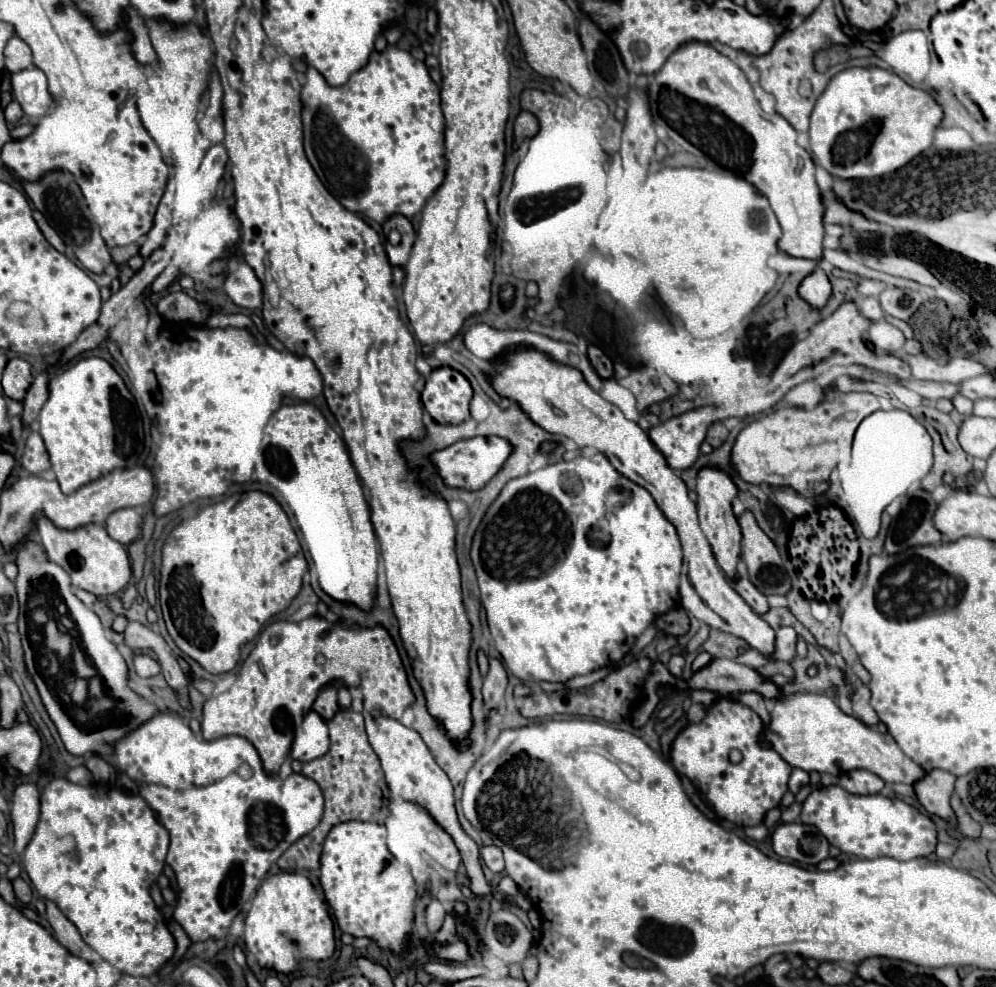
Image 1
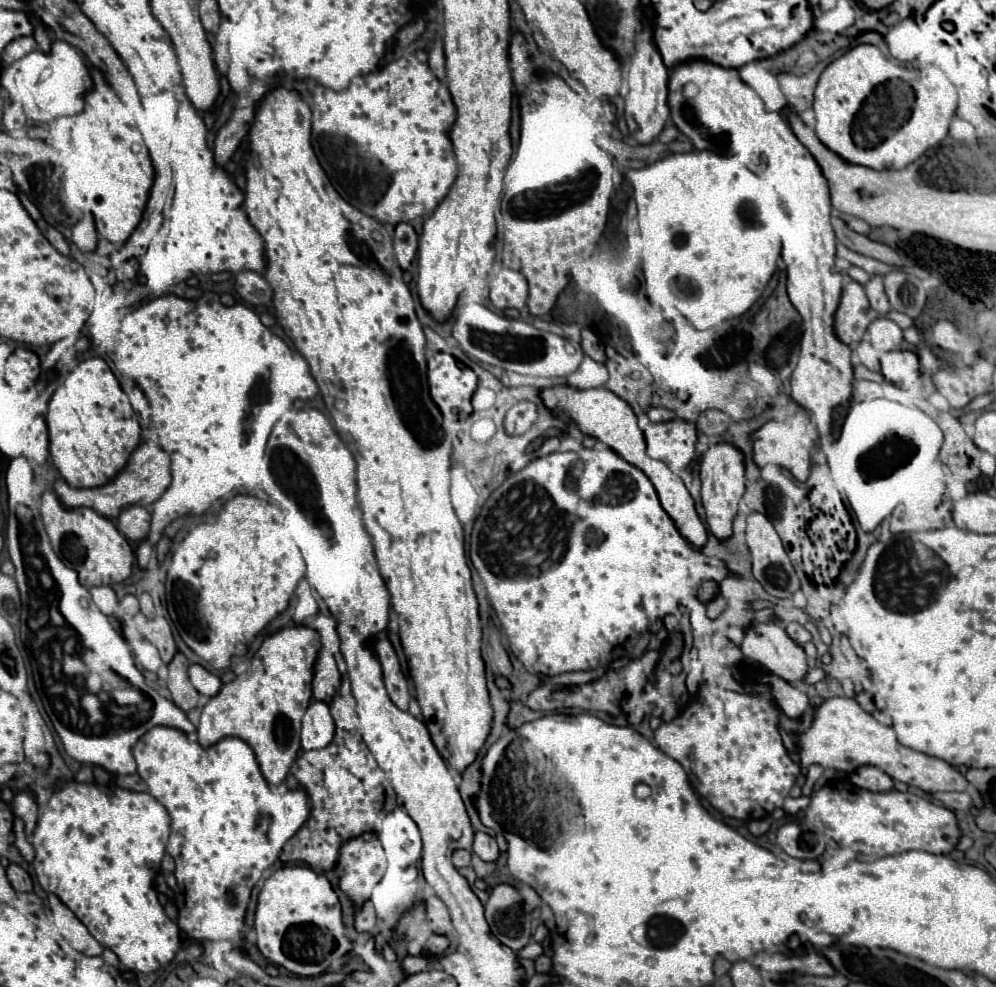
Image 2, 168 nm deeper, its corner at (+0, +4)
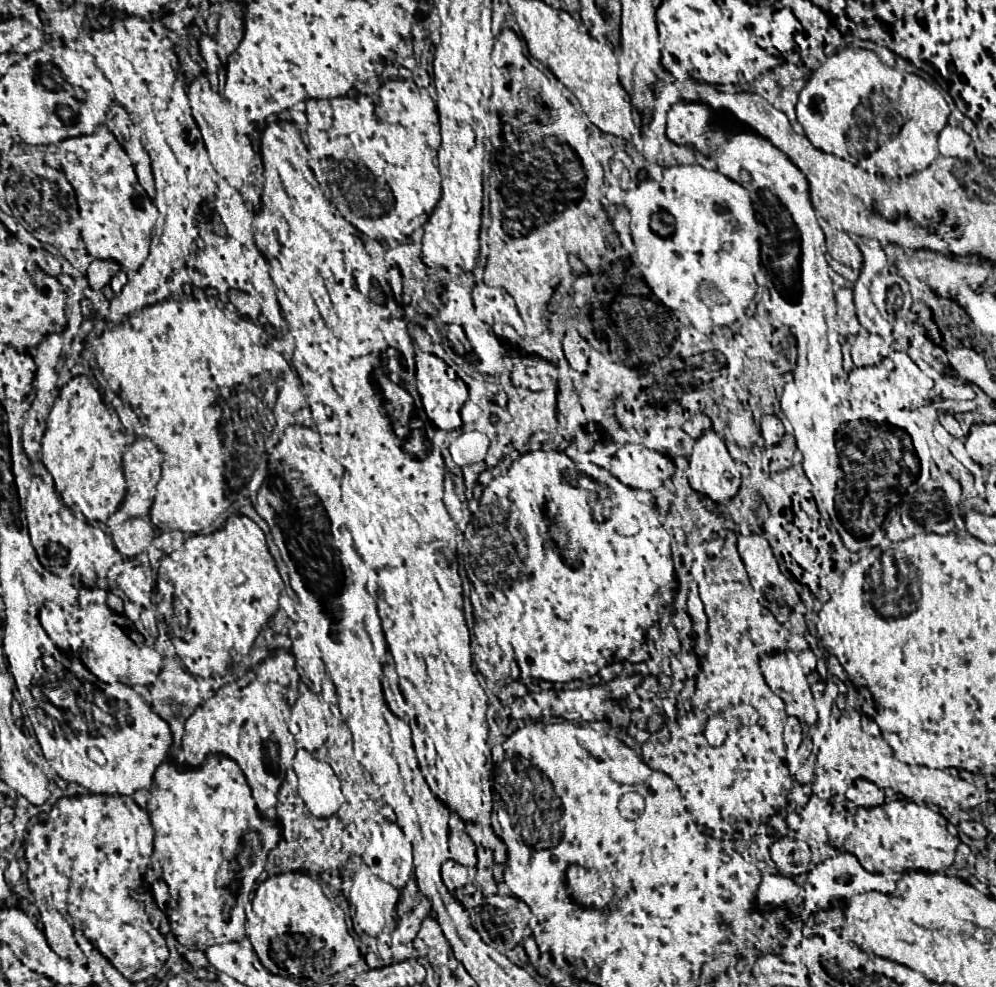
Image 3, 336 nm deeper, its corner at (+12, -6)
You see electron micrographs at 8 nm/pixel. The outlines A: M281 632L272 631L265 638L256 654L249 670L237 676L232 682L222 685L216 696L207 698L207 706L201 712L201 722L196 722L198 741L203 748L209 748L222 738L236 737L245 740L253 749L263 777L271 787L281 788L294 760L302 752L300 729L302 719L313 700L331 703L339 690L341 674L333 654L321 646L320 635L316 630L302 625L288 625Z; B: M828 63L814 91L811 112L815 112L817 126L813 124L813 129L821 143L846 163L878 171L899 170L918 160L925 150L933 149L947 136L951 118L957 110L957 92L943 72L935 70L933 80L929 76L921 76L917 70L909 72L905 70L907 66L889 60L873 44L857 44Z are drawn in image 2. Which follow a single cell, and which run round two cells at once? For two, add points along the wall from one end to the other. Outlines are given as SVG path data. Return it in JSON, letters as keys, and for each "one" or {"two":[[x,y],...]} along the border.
{"A":{"two":[[321,647],[312,665],[311,693],[313,699]]},"B":"one"}

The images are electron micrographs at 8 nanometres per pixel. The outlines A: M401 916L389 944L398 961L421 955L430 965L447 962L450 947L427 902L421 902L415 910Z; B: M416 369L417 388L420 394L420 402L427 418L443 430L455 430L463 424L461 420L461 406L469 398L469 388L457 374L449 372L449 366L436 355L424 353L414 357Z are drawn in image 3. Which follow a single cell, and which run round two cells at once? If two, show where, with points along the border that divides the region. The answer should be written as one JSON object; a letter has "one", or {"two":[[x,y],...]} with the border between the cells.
{"A":{"two":[[430,913],[422,920],[420,930],[413,941],[413,946],[418,954]]},"B":"one"}

